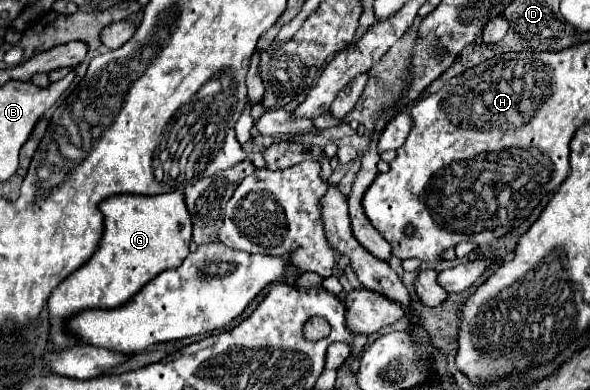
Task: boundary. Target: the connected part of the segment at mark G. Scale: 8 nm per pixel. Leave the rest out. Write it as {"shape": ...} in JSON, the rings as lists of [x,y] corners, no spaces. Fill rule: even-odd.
{"shape":[[[170,192],[160,196],[110,196],[100,204],[104,214],[104,236],[92,260],[80,270],[60,282],[50,300],[50,344],[54,350],[74,348],[78,338],[68,332],[66,324],[72,316],[84,310],[114,310],[134,298],[144,284],[162,274],[168,268],[176,268],[188,256],[192,240],[192,222],[184,204],[182,192]]]}

